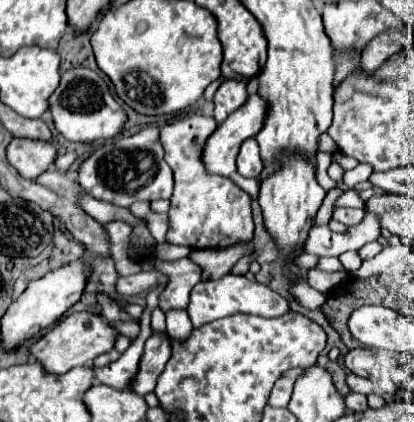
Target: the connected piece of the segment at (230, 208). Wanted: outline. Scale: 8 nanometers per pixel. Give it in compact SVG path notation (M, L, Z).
M189 115L177 123L159 129L159 141L165 149L165 161L175 175L175 191L169 207L167 243L185 245L191 249L225 249L254 237L251 197L243 193L231 179L213 175L203 165L203 147L207 137L217 129L213 117Z

